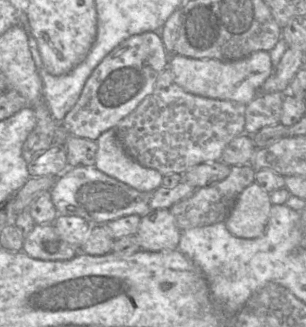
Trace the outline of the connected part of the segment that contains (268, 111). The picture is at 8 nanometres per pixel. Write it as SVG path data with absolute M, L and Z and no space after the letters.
M286 92L259 93L246 105L245 132L253 135L260 129L280 123Z

